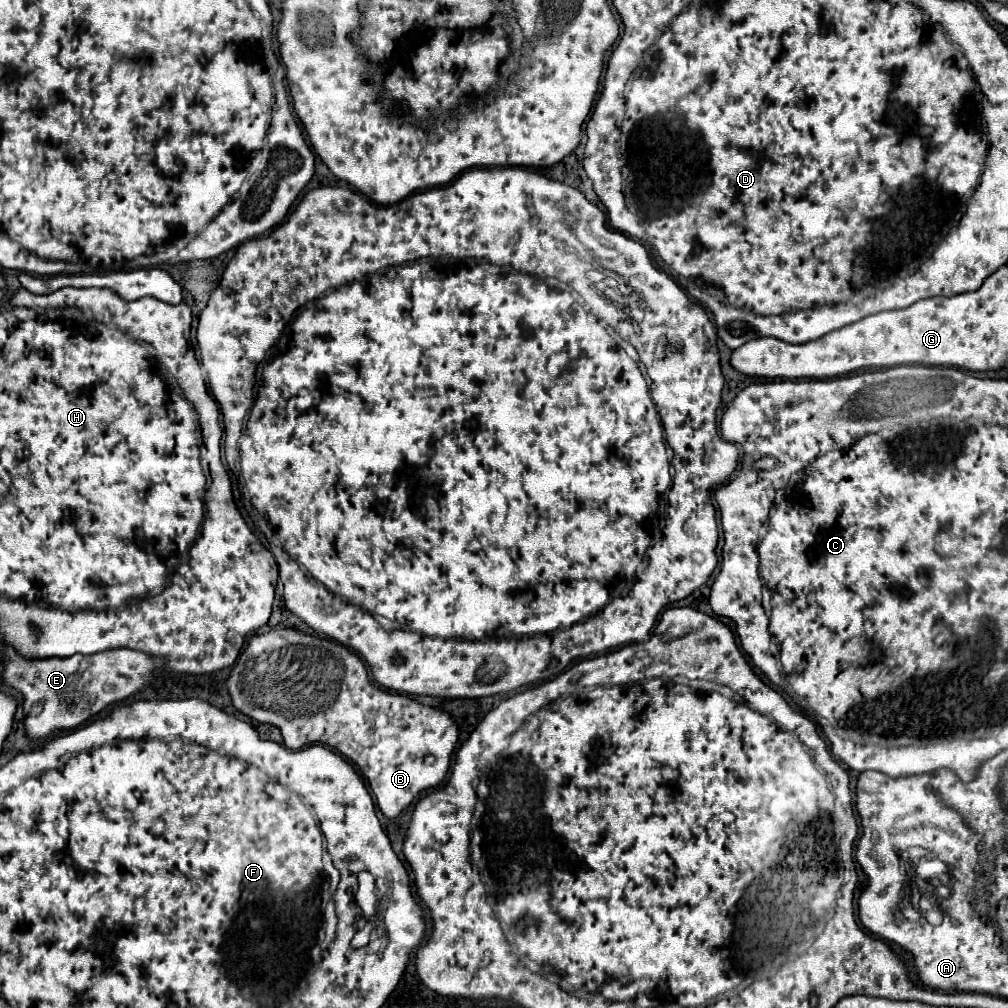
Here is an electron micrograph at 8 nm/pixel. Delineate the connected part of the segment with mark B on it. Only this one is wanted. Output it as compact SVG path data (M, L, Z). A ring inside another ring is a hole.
M284 628L250 638L248 646L238 656L232 674L226 682L232 704L242 714L258 722L270 722L280 728L284 744L290 750L300 750L322 742L348 758L366 780L378 798L378 808L384 816L396 818L422 790L436 788L450 770L451 756L459 747L459 728L442 710L422 706L408 696L390 694L370 684L363 661L348 648L318 636Z

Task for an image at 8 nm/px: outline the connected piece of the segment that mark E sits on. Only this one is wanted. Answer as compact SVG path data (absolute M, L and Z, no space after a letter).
M6 648L2 678L8 686L24 694L24 726L28 736L42 738L54 730L76 728L116 700L126 700L154 678L152 668L158 666L160 660L128 648L108 650L96 656L80 654L68 660L20 660L12 648Z

